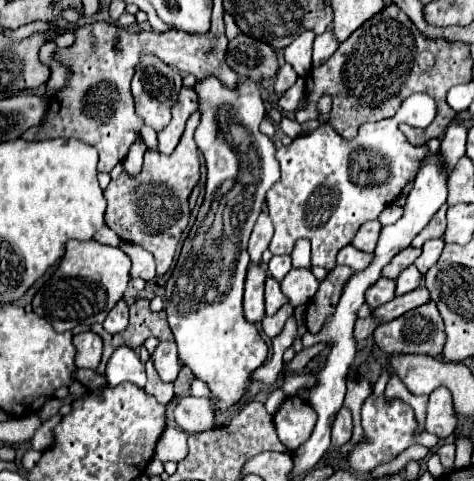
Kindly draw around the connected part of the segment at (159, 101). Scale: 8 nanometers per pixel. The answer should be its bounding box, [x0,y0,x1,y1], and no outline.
[132,56,182,132]

